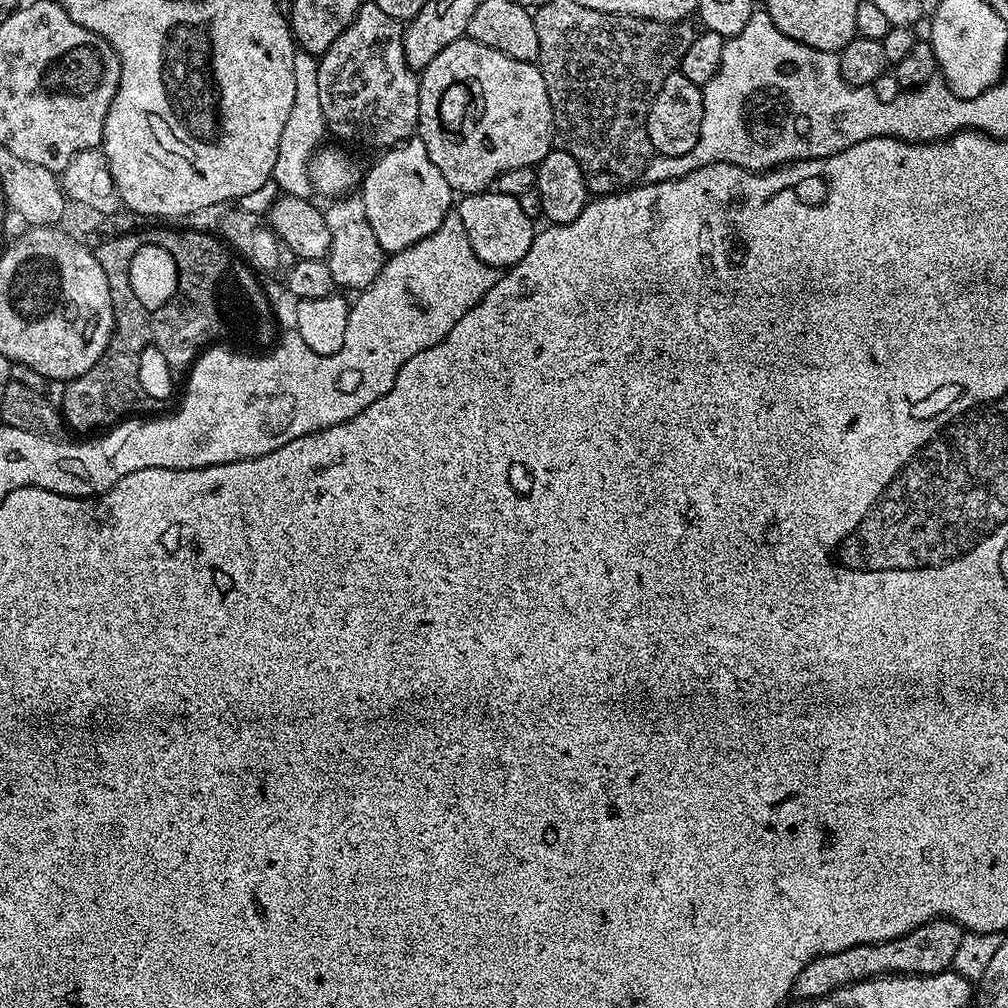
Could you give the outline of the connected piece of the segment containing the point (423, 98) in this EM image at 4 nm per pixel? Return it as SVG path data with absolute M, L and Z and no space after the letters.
M470 39L455 40L430 62L420 73L420 93L418 94L418 139L426 142L426 154L430 154L430 162L442 170L442 178L450 182L453 193L481 193L491 189L494 178L502 174L502 170L514 170L518 166L537 166L546 158L548 152L554 148L554 129L552 127L552 107L550 106L550 94L546 90L546 82L542 78L539 67L531 60L519 60L510 58L490 46L482 46L482 42L474 42Z

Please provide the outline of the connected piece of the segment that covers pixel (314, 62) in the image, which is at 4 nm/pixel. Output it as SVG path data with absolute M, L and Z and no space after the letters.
M297 50L294 54L294 106L290 110L290 118L286 118L282 138L278 138L278 158L274 158L272 171L272 180L280 187L281 193L303 200L313 195L312 180L308 177L308 162L323 136L326 136L326 125L318 98L318 60L309 52Z

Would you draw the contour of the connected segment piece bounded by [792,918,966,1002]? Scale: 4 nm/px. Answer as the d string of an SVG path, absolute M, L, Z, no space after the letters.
M937 918L910 930L910 934L899 936L897 940L859 944L850 946L850 950L838 950L838 954L816 956L802 970L802 974L798 974L792 987L792 996L798 1000L815 1002L847 984L872 980L876 976L933 976L949 971L954 962L954 954L965 934L966 929L962 925Z

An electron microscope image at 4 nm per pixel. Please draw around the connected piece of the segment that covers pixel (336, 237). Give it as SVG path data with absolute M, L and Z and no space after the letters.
M344 194L333 199L329 204L332 205L326 208L326 215L332 245L328 248L326 259L330 266L330 274L341 289L344 287L363 290L374 282L374 278L382 270L386 259L386 253L382 250L382 246L366 218L364 197L360 194Z

